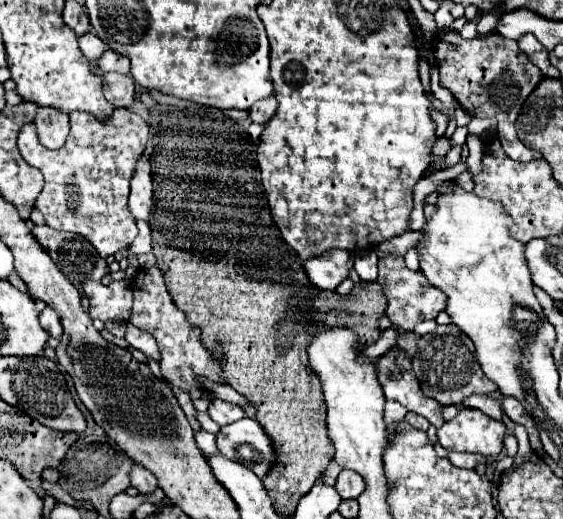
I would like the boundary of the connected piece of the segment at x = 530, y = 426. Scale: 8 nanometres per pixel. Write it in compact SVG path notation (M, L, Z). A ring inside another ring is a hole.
M503 396L501 400L501 406L503 406L503 412L515 422L515 424L523 424L527 434L529 434L529 442L531 442L531 448L539 454L543 454L543 448L541 448L541 442L539 442L539 432L537 432L537 424L535 420L525 412L525 408L519 404L517 398L511 398L511 396Z

